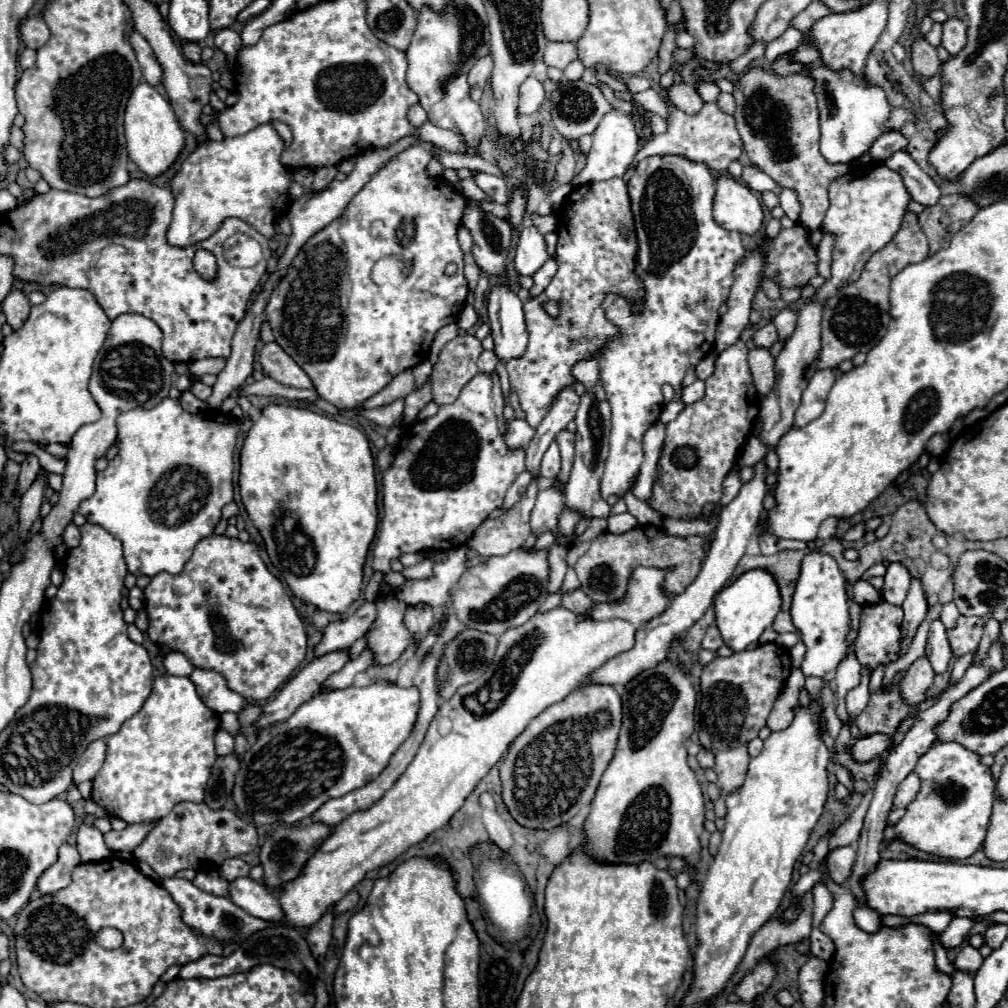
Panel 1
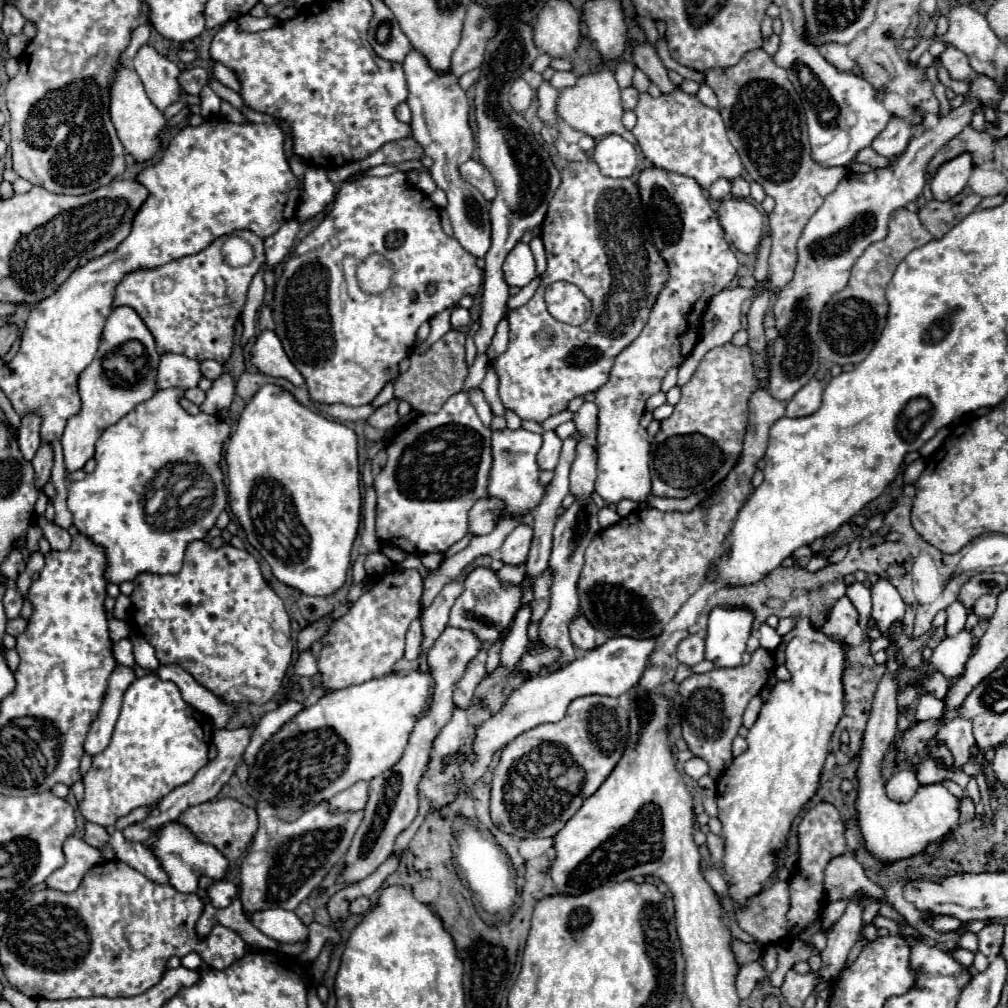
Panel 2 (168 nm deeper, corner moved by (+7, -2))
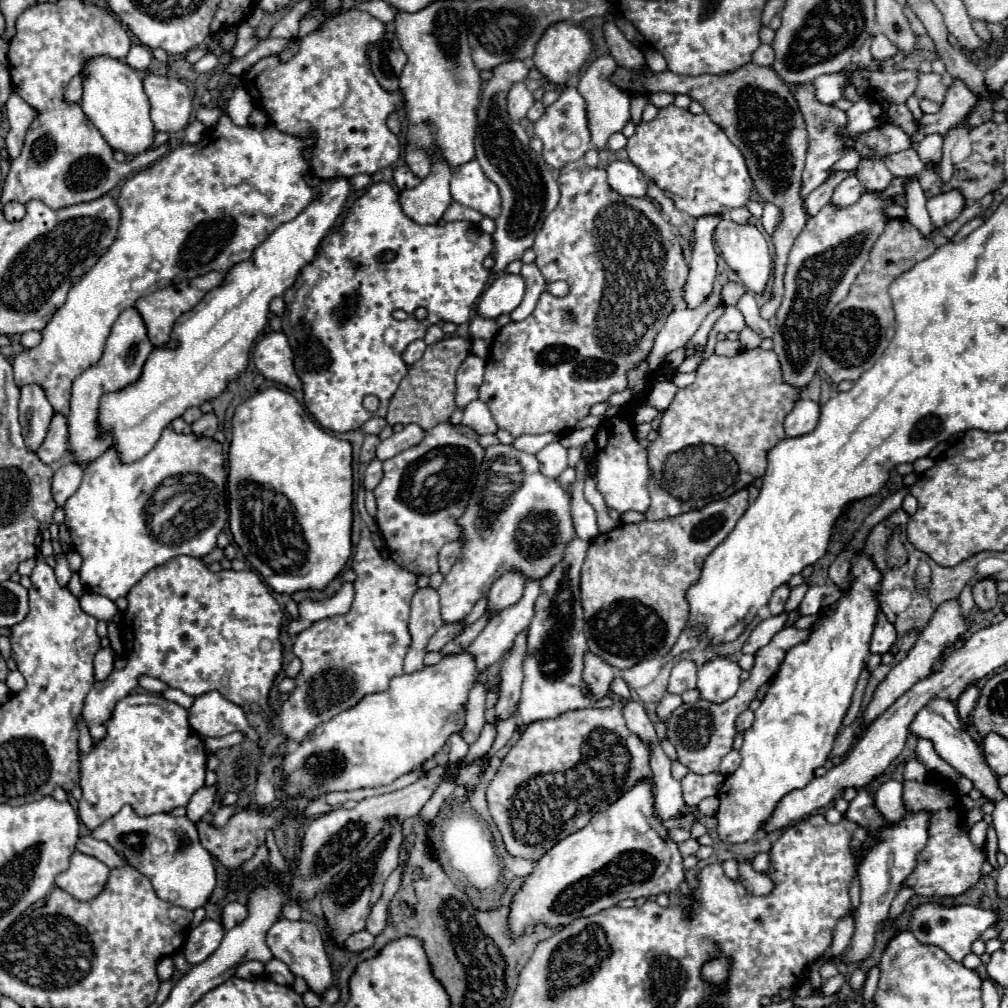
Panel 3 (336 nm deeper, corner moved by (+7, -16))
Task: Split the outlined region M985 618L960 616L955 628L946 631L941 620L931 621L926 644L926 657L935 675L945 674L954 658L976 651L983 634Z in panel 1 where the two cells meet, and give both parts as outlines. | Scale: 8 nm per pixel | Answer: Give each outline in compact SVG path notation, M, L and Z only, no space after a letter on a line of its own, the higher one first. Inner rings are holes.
M960 616L956 627L946 631L953 658L960 658L978 649L984 625L984 617Z
M940 619L931 621L926 644L926 657L929 659L935 675L945 674L949 667L952 667L954 658L945 626Z

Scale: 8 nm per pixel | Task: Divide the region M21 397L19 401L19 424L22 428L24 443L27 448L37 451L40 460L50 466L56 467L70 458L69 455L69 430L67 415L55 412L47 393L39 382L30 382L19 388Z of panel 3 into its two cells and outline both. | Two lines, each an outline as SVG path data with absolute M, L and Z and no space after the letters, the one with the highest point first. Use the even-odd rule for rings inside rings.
M30 382L19 388L19 424L22 428L27 448L37 451L44 442L48 427L53 418L54 408L48 401L47 393L39 382Z
M53 412L44 442L37 448L37 454L44 463L56 467L70 458L67 415Z

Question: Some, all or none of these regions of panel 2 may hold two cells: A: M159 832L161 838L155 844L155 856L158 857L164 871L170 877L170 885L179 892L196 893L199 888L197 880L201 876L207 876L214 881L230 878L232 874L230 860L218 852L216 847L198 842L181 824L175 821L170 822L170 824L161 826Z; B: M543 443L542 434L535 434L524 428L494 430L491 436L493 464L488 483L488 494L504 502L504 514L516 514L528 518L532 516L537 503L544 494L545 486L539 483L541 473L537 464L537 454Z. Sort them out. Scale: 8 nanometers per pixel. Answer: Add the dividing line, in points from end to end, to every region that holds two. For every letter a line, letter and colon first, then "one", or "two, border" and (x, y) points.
A: one
B: one

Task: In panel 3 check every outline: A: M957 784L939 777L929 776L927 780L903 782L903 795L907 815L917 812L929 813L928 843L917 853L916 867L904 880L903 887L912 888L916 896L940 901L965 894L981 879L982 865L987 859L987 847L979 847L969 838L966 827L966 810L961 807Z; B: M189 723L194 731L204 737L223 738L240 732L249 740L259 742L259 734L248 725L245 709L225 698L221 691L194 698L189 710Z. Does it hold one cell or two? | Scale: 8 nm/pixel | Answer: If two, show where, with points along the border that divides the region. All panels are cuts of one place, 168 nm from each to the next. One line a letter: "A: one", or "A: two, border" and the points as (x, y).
A: one
B: one

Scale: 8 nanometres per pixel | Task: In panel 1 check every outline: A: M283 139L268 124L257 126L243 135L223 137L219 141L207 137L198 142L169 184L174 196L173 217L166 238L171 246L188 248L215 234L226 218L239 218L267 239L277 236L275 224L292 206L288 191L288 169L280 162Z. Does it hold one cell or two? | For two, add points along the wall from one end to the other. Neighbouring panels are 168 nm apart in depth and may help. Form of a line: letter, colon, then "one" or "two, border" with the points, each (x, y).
A: one

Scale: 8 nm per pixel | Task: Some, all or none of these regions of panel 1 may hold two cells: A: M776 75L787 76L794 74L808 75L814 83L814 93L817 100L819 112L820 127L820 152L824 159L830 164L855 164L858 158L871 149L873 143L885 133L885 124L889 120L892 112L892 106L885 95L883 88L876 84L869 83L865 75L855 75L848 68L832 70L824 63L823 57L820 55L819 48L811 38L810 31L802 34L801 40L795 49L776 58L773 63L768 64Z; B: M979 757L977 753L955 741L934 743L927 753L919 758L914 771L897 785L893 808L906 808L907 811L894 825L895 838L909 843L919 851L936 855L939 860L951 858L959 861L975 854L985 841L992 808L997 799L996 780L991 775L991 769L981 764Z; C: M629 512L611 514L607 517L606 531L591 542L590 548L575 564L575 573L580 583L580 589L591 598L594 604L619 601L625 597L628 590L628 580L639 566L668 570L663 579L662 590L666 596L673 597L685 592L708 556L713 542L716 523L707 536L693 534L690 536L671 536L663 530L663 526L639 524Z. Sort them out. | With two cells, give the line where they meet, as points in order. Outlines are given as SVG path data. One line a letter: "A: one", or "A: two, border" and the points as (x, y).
A: two, border (788, 54), (787, 56), (792, 61), (800, 63), (808, 74)
B: two, border (914, 771), (919, 778), (919, 789), (906, 807)
C: two, border (637, 522), (633, 527), (621, 533), (606, 531)

